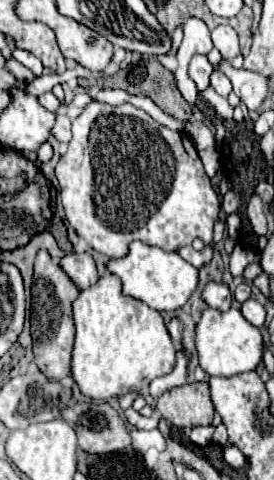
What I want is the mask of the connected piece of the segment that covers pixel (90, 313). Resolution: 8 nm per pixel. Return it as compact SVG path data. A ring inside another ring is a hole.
M104 274L94 286L74 300L76 342L72 356L72 378L80 392L92 400L108 400L148 388L148 384L168 374L176 364L176 348L158 310L122 294L122 282L114 274Z

